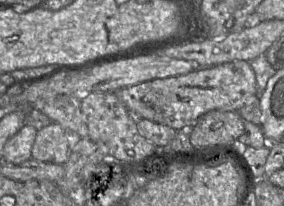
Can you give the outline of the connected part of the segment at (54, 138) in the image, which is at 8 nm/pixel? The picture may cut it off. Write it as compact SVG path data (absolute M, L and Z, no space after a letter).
M51 123L37 132L32 158L38 161L65 164L70 155L66 130L58 123Z

